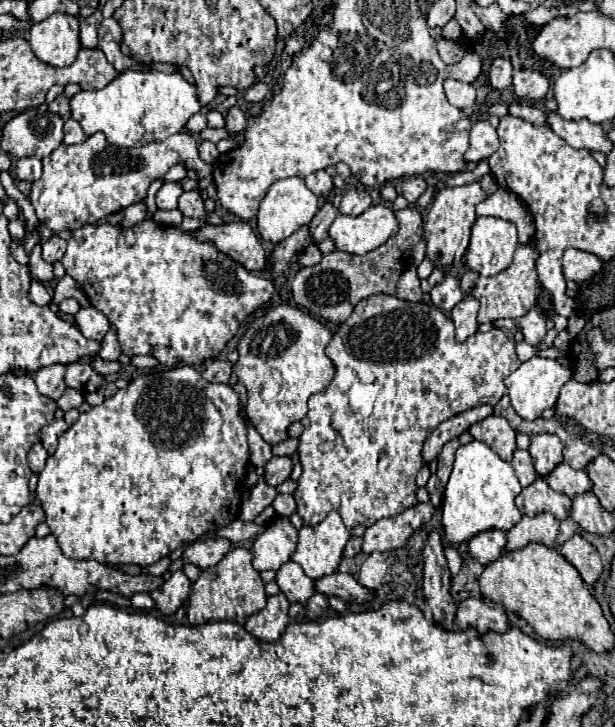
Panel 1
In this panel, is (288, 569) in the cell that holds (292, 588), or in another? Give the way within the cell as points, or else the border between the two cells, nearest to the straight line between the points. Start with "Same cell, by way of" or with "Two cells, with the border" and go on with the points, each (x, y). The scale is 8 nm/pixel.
Same cell, by way of (286, 579)

